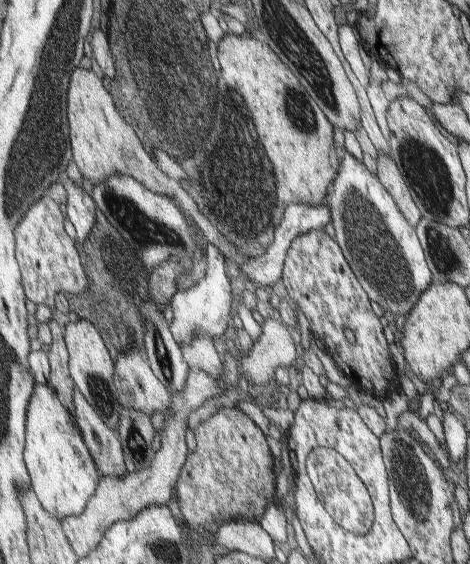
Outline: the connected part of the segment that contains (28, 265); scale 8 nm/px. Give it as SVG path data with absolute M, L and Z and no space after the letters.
M44 194L44 197L28 210L28 217L24 217L24 221L20 222L16 237L17 257L20 265L23 265L25 293L35 305L48 305L51 309L56 305L58 293L80 295L82 291L86 291L88 279L74 243L76 238L70 229L65 208L58 205L48 194Z

